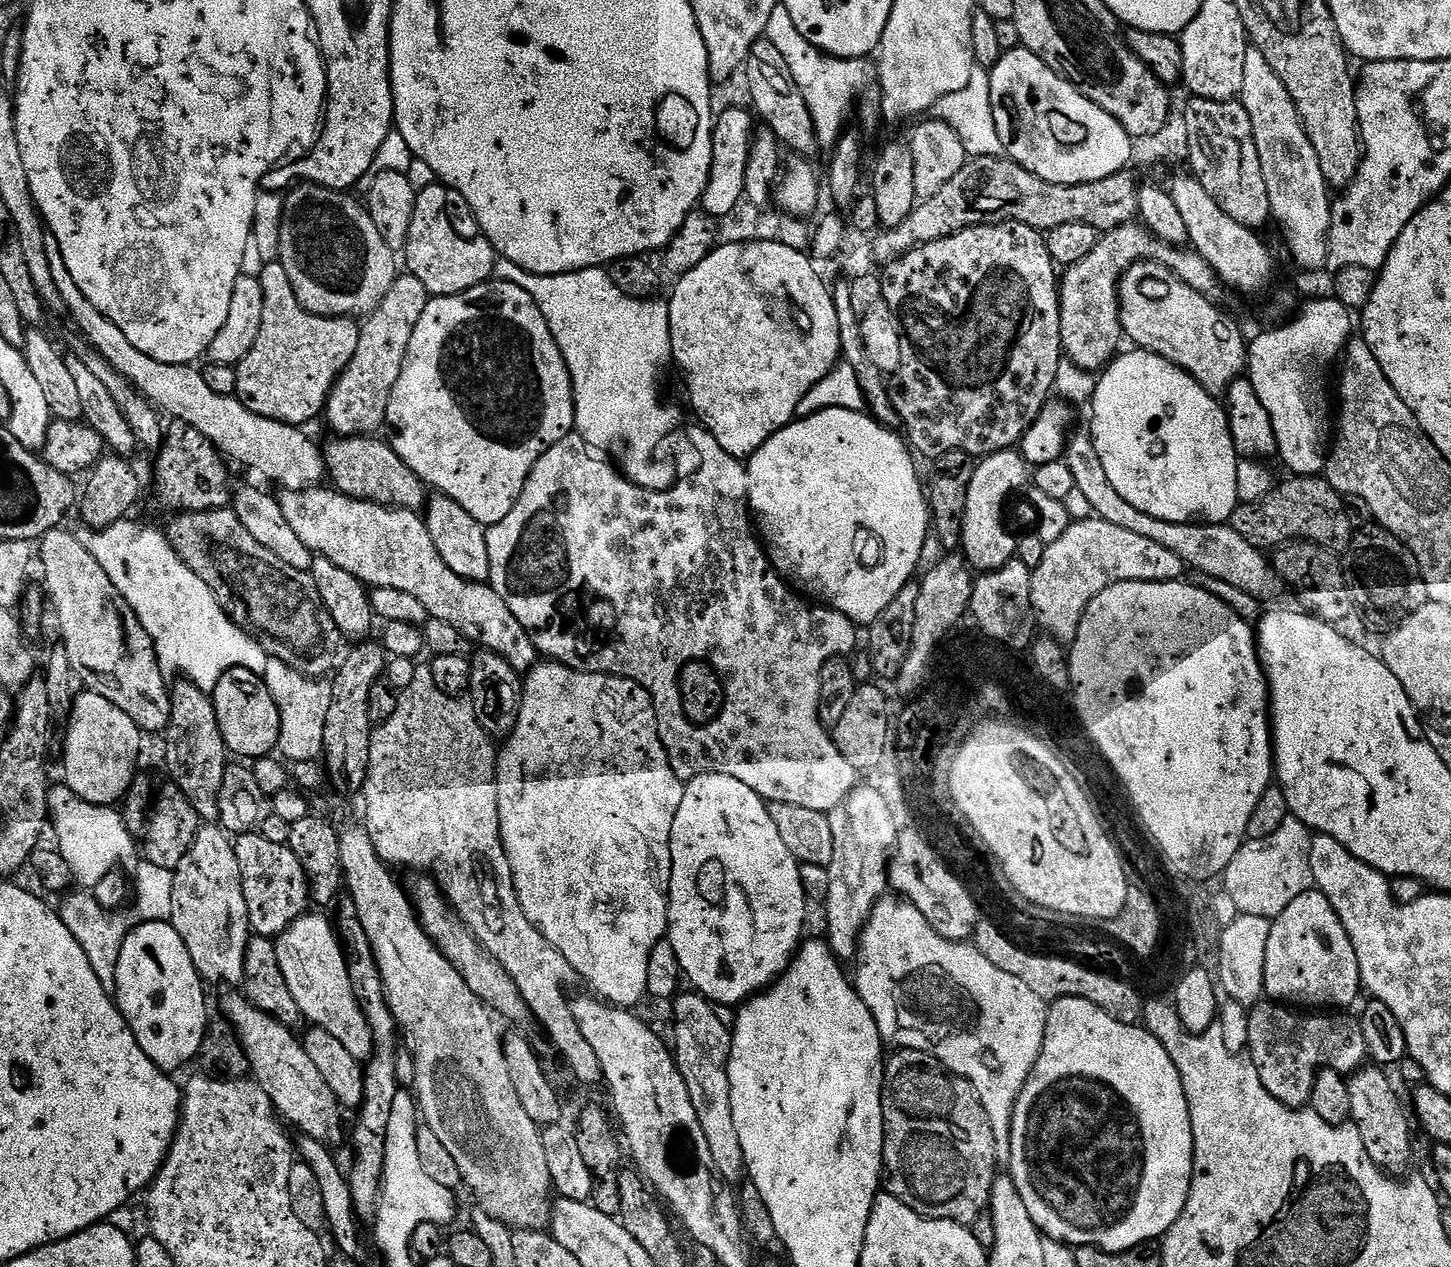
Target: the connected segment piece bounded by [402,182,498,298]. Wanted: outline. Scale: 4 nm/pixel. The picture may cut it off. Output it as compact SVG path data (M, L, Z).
M439 182L417 191L414 218L410 221L410 238L406 238L402 253L403 263L404 260L408 263L407 271L418 278L422 286L426 286L429 297L432 298L462 296L472 288L489 283L498 263L498 253L487 240L467 240L456 233L456 228L448 217L448 196L450 197L449 189Z

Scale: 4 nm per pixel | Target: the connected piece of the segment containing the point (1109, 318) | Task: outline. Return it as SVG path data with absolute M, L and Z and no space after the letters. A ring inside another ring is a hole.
M1136 222L1124 224L1121 228L1105 232L1097 239L1091 254L1082 258L1082 262L1078 262L1073 268L1067 269L1058 284L1060 294L1060 346L1063 355L1070 361L1072 367L1080 368L1083 372L1096 374L1099 373L1099 368L1106 367L1115 358L1116 351L1120 348L1120 340L1125 339L1124 327L1120 321L1120 279L1129 268L1135 268L1141 262L1162 264L1175 279L1180 280L1190 290L1207 297L1212 302L1219 301L1222 285L1216 278L1216 272L1195 250L1177 250L1171 245L1163 244L1147 228Z

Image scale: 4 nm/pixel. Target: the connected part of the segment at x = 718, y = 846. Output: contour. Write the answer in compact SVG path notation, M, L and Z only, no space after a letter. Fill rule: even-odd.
M699 776L697 780L691 781L684 789L684 797L682 798L682 806L678 806L678 814L674 817L674 830L670 830L670 858L672 859L672 877L670 878L670 886L668 887L668 931L666 939L670 942L670 946L674 946L674 954L678 954L678 966L680 967L683 979L688 980L693 984L695 991L703 996L709 1004L713 1006L721 1006L720 1004L736 1004L735 1006L743 1005L745 1002L753 999L757 994L763 993L765 990L772 987L777 980L783 976L784 971L792 965L792 958L796 955L802 941L805 939L804 922L809 919L806 908L806 898L804 897L804 884L801 876L801 865L796 862L794 857L791 856L789 850L786 850L785 843L782 842L782 837L779 833L779 826L777 819L772 818L769 805L760 799L758 794L754 794L746 786L742 786L742 782L738 782L732 778L725 776Z

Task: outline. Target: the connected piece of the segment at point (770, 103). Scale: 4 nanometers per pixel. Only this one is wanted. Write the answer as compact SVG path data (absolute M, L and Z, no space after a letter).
M767 38L757 40L754 47L752 47L752 54L748 58L746 65L746 76L748 72L748 96L752 99L750 108L757 117L762 119L763 127L774 130L777 140L781 145L792 151L802 155L799 157L810 158L806 156L812 155L817 149L820 148L819 140L816 139L812 130L812 119L808 113L806 106L806 98L800 93L800 87L794 82L794 74L790 74L790 66L788 60L782 58L782 54L778 50L778 46L774 46Z

